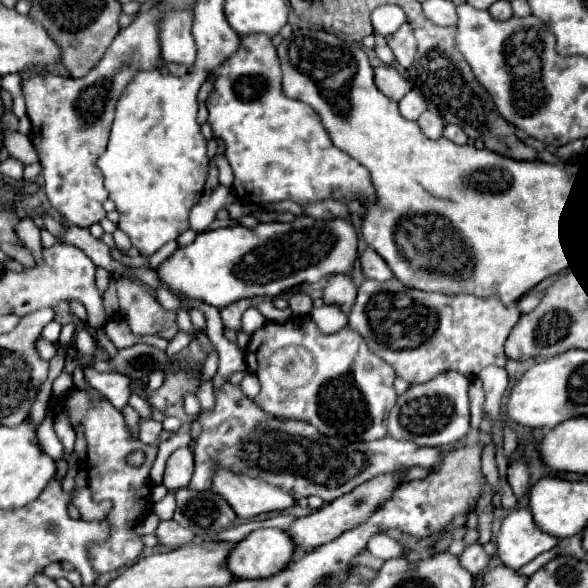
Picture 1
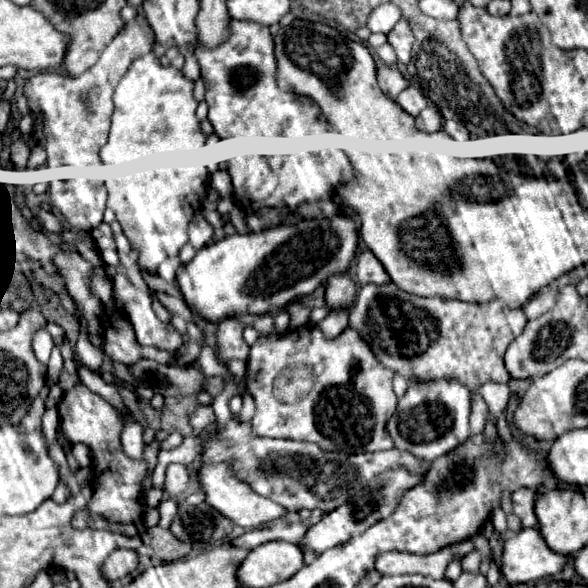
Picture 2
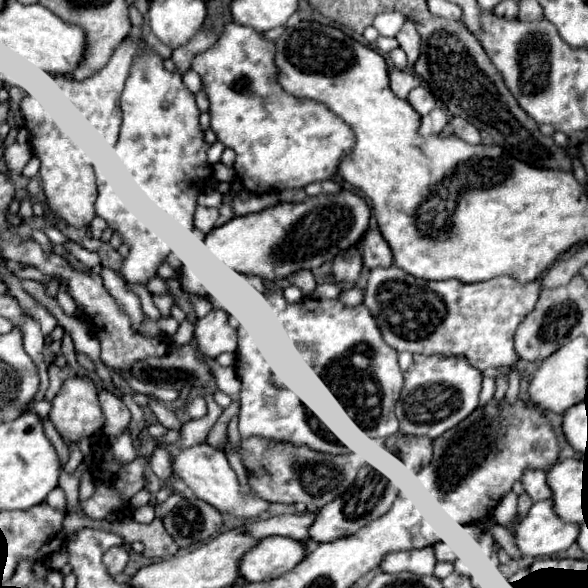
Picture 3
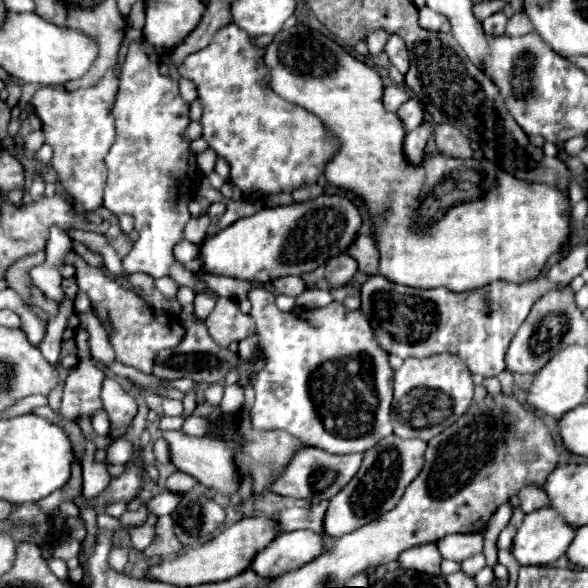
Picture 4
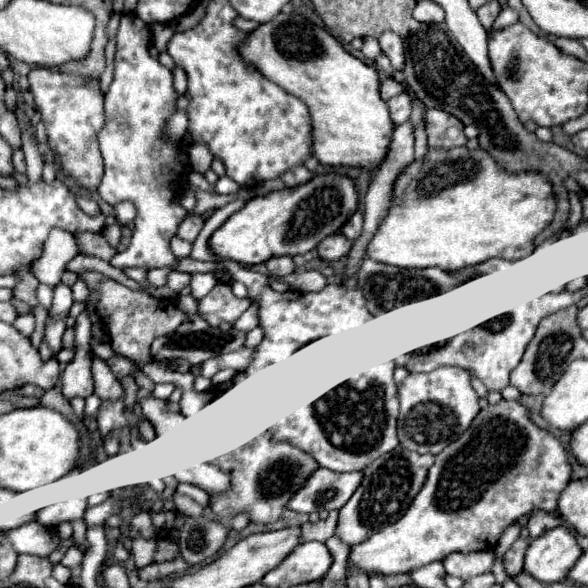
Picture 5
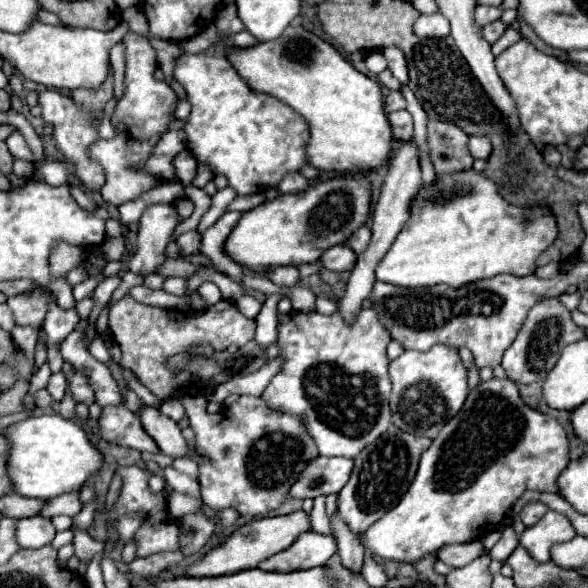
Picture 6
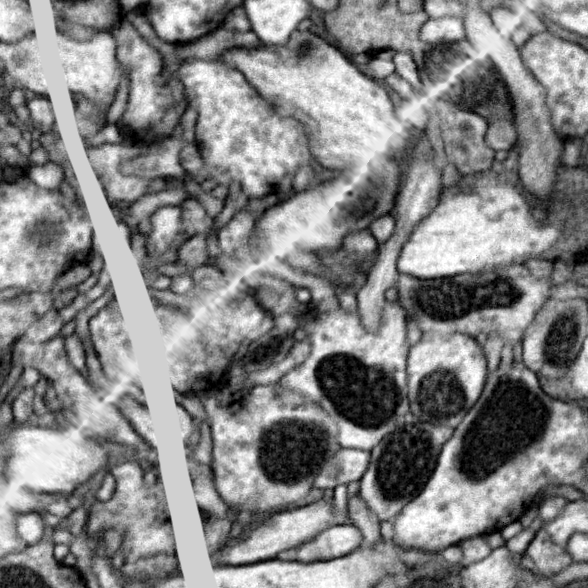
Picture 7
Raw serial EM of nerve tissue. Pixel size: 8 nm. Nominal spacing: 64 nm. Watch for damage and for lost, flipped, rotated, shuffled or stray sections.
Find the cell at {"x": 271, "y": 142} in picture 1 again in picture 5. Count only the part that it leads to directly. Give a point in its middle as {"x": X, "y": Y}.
{"x": 256, "y": 130}

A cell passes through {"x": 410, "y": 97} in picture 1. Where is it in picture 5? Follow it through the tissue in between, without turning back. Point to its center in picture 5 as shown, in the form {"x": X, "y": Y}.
{"x": 400, "y": 107}

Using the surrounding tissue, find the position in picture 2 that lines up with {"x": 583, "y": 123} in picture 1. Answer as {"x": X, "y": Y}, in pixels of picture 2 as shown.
{"x": 583, "y": 115}

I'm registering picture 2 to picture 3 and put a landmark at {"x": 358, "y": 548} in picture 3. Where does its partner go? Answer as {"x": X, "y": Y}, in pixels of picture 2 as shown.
{"x": 364, "y": 553}

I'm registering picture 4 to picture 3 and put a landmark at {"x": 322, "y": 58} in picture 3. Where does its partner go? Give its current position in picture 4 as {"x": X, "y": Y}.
{"x": 316, "y": 64}

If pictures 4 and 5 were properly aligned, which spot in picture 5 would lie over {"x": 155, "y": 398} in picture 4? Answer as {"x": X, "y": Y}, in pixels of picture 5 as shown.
{"x": 148, "y": 380}

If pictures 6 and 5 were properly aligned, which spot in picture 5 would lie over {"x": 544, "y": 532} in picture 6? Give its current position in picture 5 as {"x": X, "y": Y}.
{"x": 551, "y": 550}

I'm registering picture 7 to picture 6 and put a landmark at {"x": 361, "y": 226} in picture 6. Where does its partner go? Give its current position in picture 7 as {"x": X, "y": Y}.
{"x": 383, "y": 216}

